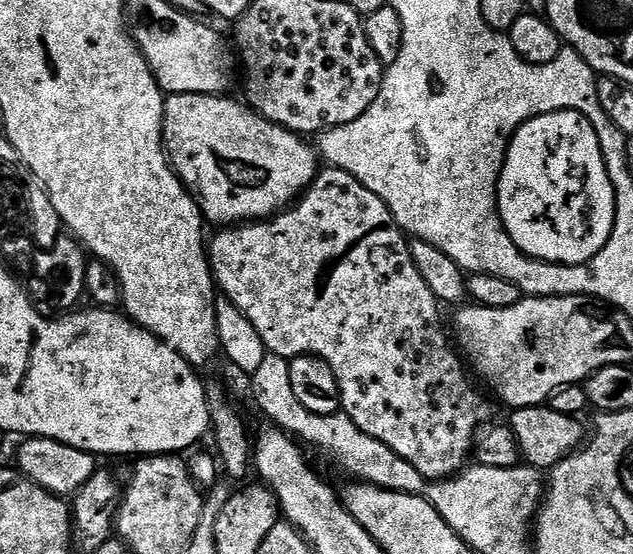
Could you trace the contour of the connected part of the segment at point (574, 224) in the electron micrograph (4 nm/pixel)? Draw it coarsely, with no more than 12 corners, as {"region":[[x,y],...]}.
{"region":[[573,109],[514,133],[497,210],[527,257],[585,265],[617,200]]}

